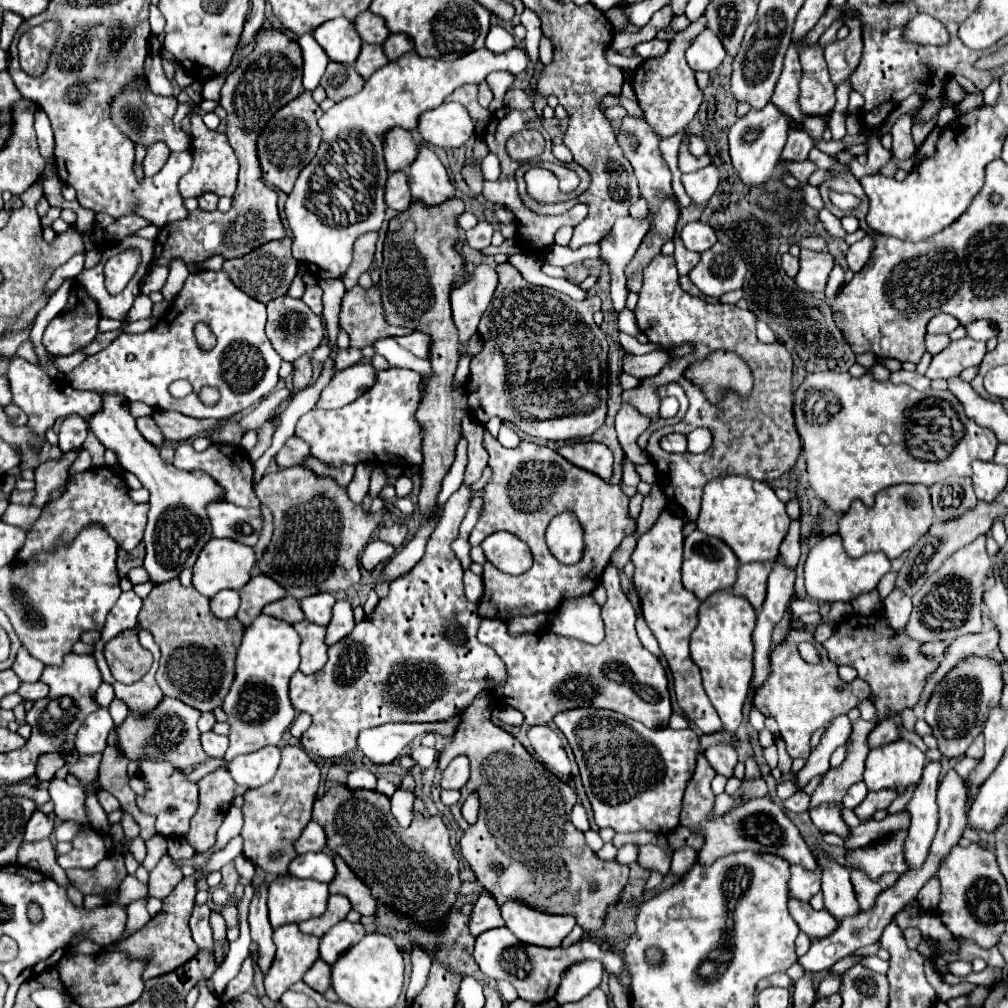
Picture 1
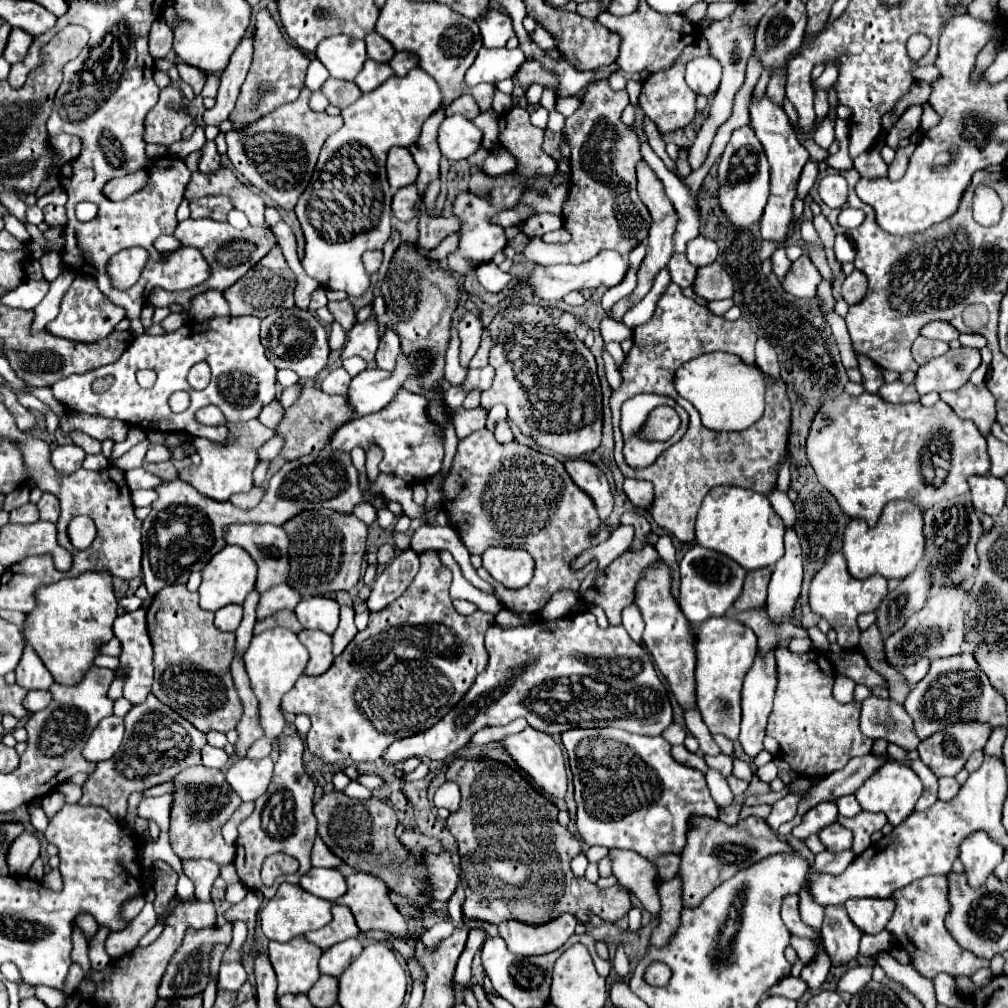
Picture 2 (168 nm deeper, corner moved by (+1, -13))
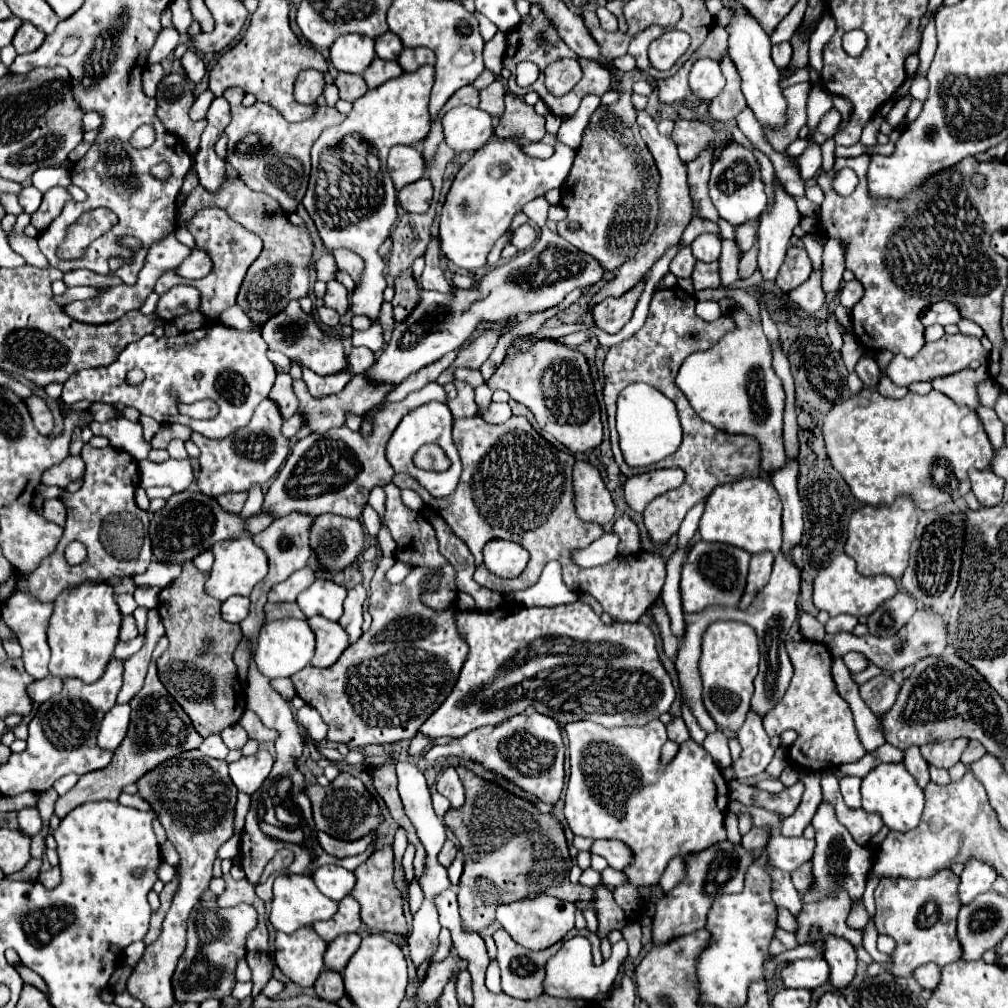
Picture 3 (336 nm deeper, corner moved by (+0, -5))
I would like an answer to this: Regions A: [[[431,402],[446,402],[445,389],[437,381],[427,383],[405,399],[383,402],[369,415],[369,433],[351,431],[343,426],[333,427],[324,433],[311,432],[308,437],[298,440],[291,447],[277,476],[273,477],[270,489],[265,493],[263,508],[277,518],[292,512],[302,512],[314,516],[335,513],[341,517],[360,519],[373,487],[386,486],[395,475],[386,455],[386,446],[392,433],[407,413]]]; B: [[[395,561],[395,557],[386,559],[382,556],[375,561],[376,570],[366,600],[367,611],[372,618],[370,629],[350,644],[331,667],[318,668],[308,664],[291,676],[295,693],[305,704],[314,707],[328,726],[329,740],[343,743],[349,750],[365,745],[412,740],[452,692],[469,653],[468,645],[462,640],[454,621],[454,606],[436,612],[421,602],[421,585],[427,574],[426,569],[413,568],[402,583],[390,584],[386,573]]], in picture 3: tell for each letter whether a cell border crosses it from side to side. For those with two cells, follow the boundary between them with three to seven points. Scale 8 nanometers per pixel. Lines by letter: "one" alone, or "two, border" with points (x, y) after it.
A: one
B: one

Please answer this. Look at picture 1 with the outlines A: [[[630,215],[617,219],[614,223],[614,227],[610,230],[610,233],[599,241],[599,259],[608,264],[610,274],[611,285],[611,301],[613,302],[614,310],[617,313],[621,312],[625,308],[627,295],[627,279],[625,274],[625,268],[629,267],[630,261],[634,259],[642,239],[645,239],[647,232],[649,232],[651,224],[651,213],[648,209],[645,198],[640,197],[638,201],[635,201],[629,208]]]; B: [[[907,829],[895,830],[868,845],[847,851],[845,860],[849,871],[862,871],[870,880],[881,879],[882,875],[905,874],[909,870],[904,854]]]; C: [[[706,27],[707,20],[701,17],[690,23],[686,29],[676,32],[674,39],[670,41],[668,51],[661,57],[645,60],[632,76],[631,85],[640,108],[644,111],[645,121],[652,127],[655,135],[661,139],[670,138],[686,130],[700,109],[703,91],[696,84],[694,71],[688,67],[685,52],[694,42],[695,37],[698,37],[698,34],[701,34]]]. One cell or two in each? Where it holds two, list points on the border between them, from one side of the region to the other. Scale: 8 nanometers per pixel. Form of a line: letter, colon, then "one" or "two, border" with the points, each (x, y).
A: two, border (649, 211), (642, 219), (635, 219), (630, 216)
B: one
C: one

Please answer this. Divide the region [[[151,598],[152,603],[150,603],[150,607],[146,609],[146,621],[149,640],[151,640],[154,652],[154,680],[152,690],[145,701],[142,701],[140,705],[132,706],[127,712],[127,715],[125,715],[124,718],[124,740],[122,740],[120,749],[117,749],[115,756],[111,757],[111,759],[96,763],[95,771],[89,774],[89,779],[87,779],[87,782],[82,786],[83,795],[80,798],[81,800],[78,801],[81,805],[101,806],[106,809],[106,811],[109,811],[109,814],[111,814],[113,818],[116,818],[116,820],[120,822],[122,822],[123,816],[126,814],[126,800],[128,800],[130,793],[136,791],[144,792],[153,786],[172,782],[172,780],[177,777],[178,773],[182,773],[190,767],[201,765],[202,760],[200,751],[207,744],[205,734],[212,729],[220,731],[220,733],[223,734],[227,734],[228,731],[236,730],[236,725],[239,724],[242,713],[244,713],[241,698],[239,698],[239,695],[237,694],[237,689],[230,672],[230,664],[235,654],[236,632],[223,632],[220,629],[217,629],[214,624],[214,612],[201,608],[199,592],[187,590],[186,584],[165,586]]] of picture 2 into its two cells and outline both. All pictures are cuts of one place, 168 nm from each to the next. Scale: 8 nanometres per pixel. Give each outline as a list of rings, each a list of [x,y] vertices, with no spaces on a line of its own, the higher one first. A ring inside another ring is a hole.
[[[186,584],[165,586],[151,598],[152,603],[146,609],[148,636],[154,652],[154,680],[150,694],[155,695],[159,701],[171,707],[203,733],[212,729],[223,734],[236,730],[236,725],[244,713],[230,672],[230,664],[235,654],[236,632],[217,629],[214,612],[201,608],[199,592],[187,590]]]
[[[150,694],[125,715],[124,740],[120,749],[111,759],[96,763],[95,771],[82,786],[83,795],[78,803],[101,806],[122,822],[130,793],[172,782],[178,773],[202,764],[200,751],[207,744],[205,734]]]

